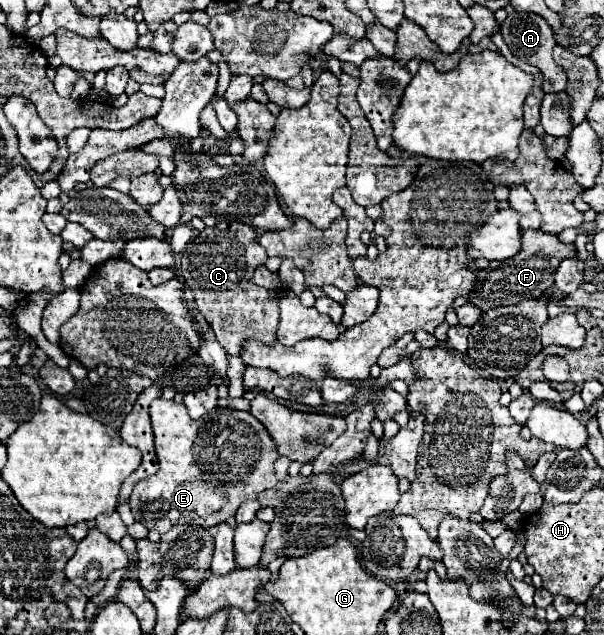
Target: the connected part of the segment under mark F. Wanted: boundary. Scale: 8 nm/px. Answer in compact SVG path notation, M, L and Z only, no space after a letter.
M534 229L524 231L522 233L522 247L520 247L520 251L514 257L510 257L506 261L492 261L486 269L478 271L478 279L474 281L474 291L472 291L470 299L468 299L468 303L478 307L480 311L486 311L486 309L494 309L498 305L512 305L512 303L518 303L522 299L538 299L548 287L554 285L554 273L556 273L560 261L570 257L570 249L574 249L574 253L576 253L574 245L560 243L556 239L556 235L548 235L548 233L534 231Z

